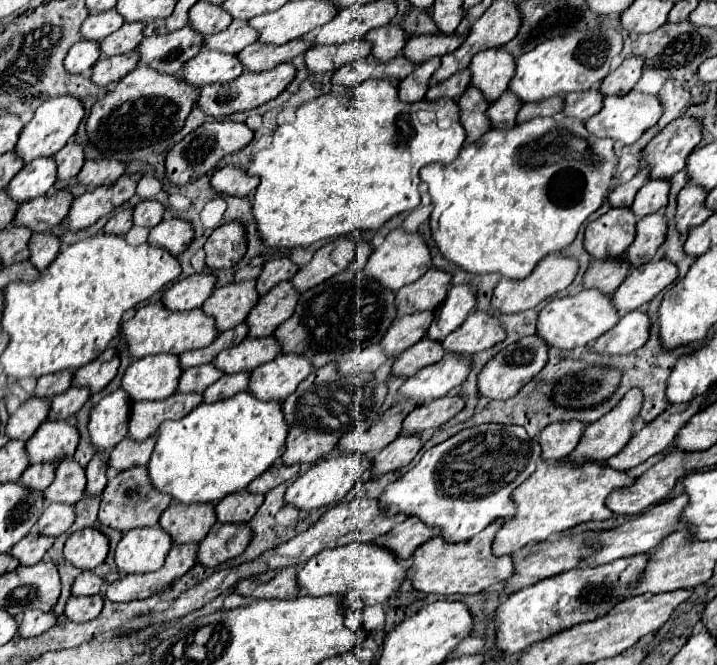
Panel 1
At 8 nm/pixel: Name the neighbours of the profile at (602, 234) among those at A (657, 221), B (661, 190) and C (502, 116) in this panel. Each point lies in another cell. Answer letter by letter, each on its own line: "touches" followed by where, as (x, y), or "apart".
A: touches (633, 239)
B: touches (633, 213)
C: apart

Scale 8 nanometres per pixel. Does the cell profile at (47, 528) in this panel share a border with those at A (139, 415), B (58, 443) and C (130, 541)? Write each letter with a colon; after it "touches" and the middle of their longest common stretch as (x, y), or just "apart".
A: apart
B: apart
C: apart

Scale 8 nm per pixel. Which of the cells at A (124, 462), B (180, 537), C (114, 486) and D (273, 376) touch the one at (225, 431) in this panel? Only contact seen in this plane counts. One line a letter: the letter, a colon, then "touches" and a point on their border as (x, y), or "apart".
A: touches (153, 448)
B: touches (193, 502)
C: touches (156, 486)
D: touches (262, 398)

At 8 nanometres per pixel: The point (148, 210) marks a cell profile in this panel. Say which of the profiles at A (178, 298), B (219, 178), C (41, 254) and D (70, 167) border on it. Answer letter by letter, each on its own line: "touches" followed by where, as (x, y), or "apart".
A: apart
B: apart
C: apart
D: apart

